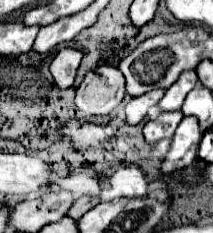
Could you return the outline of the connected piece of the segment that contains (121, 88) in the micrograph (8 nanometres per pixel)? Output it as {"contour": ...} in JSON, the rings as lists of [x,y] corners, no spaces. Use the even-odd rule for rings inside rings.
{"contour":[[[100,65],[88,71],[76,89],[76,107],[86,115],[104,117],[122,103],[126,95],[124,75],[114,65]]]}

